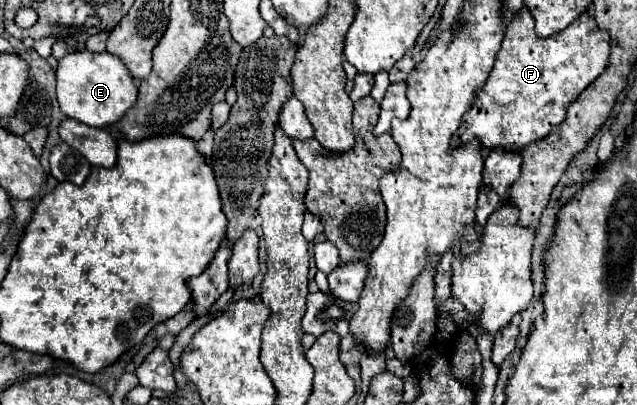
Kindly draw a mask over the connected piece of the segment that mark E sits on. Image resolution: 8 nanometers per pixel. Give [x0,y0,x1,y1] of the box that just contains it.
[56,50,136,128]

